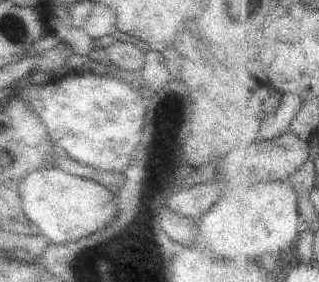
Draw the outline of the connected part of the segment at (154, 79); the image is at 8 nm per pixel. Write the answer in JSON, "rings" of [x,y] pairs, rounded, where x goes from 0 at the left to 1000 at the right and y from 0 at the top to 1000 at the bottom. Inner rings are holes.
{"rings":[[[373,103],[361,110],[354,128],[367,145],[411,152],[433,163],[439,174],[448,174],[458,199],[458,223],[442,255],[442,287],[470,333],[480,333],[480,326],[498,326],[498,319],[517,312],[517,305],[536,291],[536,270],[530,270],[536,255],[520,230],[508,184],[467,170],[455,145],[392,121]]]}

